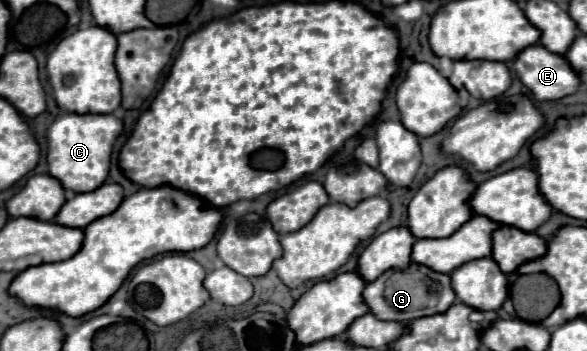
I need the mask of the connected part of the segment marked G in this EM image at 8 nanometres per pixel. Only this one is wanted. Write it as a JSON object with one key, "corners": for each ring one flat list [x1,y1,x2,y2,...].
{"corners":[[410,265,406,271,390,269,390,271,382,273,376,281,372,281,364,287,362,297,364,297,364,303,368,305,370,313,376,315,380,321,408,323,412,319,438,313,438,301,442,295,440,285,450,285,450,277,444,273,436,273,424,265]]}

